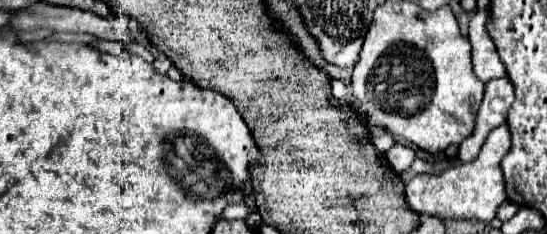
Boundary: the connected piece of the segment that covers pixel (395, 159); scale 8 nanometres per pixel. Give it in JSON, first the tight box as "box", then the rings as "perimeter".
{"box":[381,143,415,173],"perimeter":[[[397,143],[397,145],[393,145],[391,149],[383,151],[383,153],[381,153],[381,159],[387,161],[387,165],[389,165],[395,173],[401,173],[401,171],[409,169],[411,163],[415,161],[415,151],[409,149],[409,147],[405,147],[405,145],[399,145],[399,143]]]}

